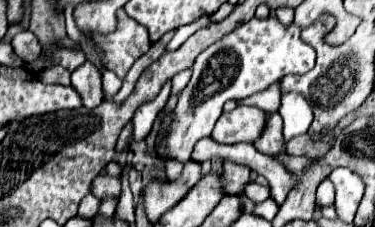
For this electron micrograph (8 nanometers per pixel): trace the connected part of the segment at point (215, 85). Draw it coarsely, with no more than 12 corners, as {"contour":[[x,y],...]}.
{"contour":[[252,18],[196,58],[156,148],[190,160],[226,100],[240,102],[316,50],[298,26]]}

